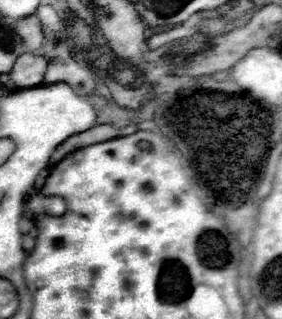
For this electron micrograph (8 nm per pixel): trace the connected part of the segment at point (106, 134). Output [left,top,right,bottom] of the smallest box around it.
[50,125,118,165]

